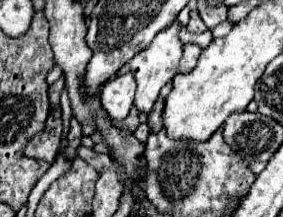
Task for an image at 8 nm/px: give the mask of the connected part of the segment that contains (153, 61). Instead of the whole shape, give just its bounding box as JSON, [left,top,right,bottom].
[129,22,183,114]

